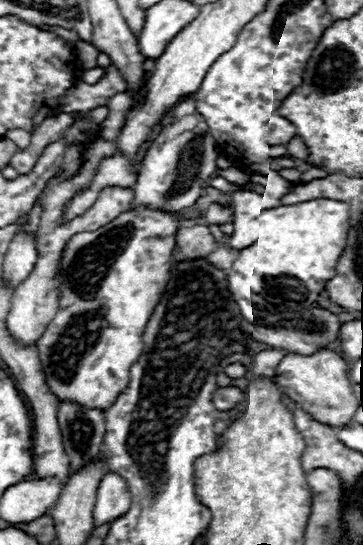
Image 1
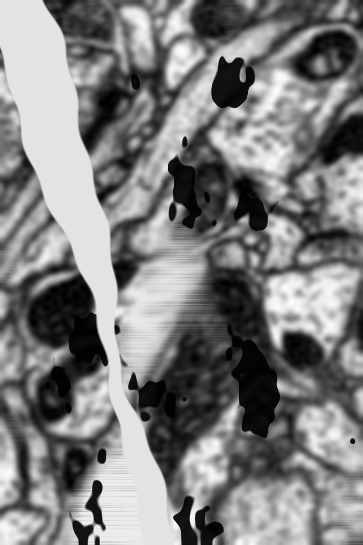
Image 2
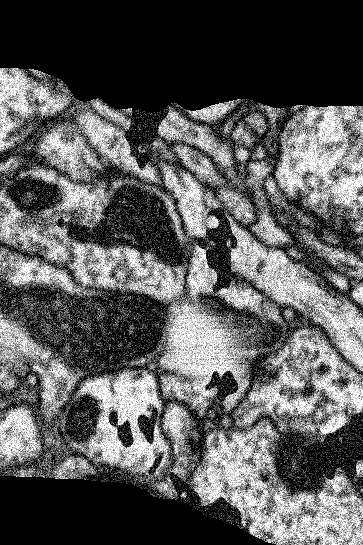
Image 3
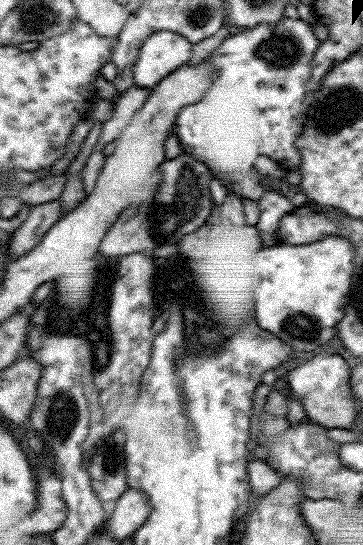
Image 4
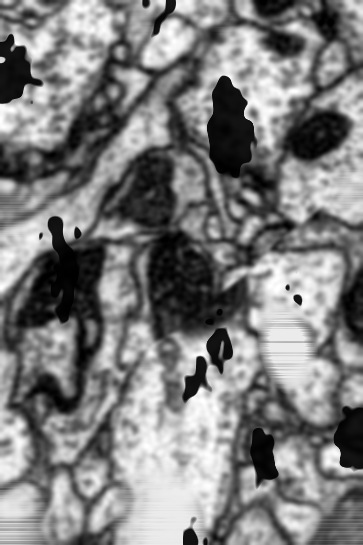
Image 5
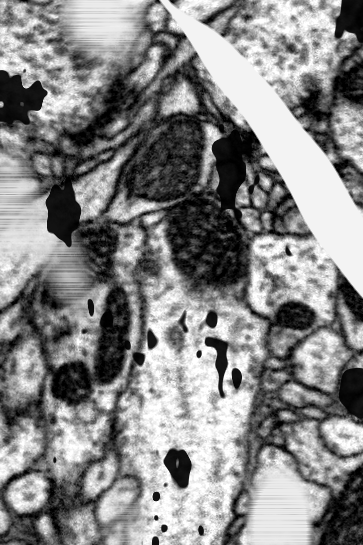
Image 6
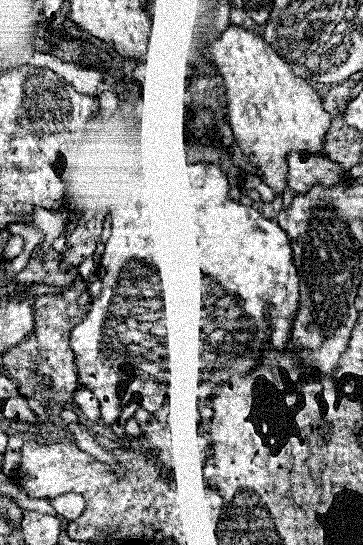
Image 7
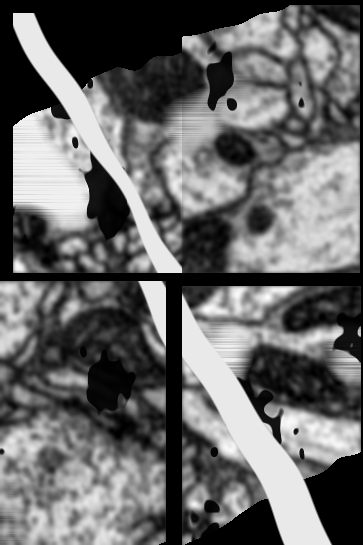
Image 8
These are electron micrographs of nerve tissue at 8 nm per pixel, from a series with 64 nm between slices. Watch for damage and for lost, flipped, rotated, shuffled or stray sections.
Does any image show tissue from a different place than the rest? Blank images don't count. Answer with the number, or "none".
7

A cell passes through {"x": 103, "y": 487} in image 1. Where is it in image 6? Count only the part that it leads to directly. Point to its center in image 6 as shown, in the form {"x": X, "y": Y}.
{"x": 111, "y": 505}

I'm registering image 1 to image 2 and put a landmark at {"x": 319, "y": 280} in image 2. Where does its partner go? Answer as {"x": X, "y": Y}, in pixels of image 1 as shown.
{"x": 302, "y": 220}

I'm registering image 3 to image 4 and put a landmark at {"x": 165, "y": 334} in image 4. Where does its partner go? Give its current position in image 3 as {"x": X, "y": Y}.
{"x": 77, "y": 280}

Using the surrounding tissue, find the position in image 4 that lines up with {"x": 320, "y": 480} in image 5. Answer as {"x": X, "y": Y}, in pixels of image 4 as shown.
{"x": 336, "y": 473}

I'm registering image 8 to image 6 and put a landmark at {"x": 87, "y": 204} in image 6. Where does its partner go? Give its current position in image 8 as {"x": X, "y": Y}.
{"x": 191, "y": 402}

